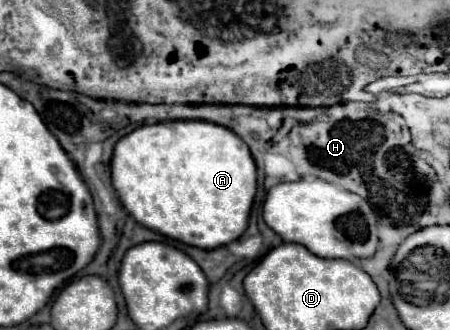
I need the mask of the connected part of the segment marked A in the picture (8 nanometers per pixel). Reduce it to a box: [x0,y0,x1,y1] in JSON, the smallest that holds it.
[111,121,257,249]

